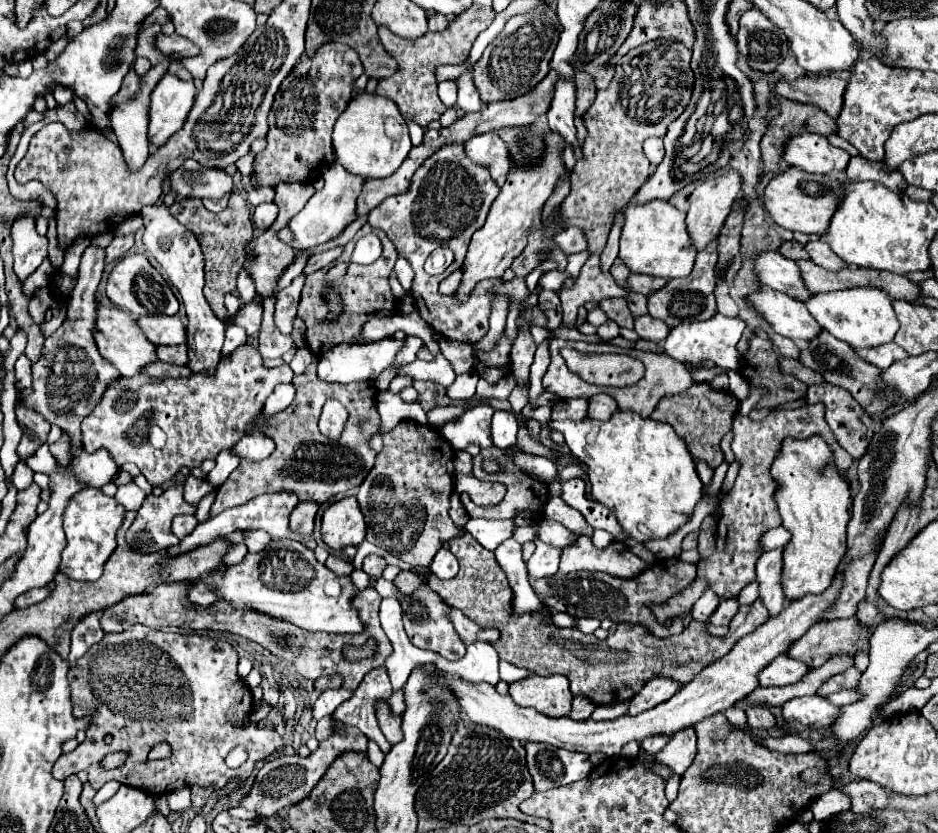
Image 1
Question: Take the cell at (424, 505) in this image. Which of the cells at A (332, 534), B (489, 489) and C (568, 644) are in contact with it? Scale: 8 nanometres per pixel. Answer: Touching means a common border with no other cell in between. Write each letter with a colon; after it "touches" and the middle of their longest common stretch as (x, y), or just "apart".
A: touches (363, 515)
B: touches (453, 482)
C: touches (456, 537)

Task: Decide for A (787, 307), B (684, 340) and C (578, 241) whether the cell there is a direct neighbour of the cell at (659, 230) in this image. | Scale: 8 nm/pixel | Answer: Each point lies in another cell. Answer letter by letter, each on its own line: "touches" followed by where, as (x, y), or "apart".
A: apart
B: apart
C: apart

